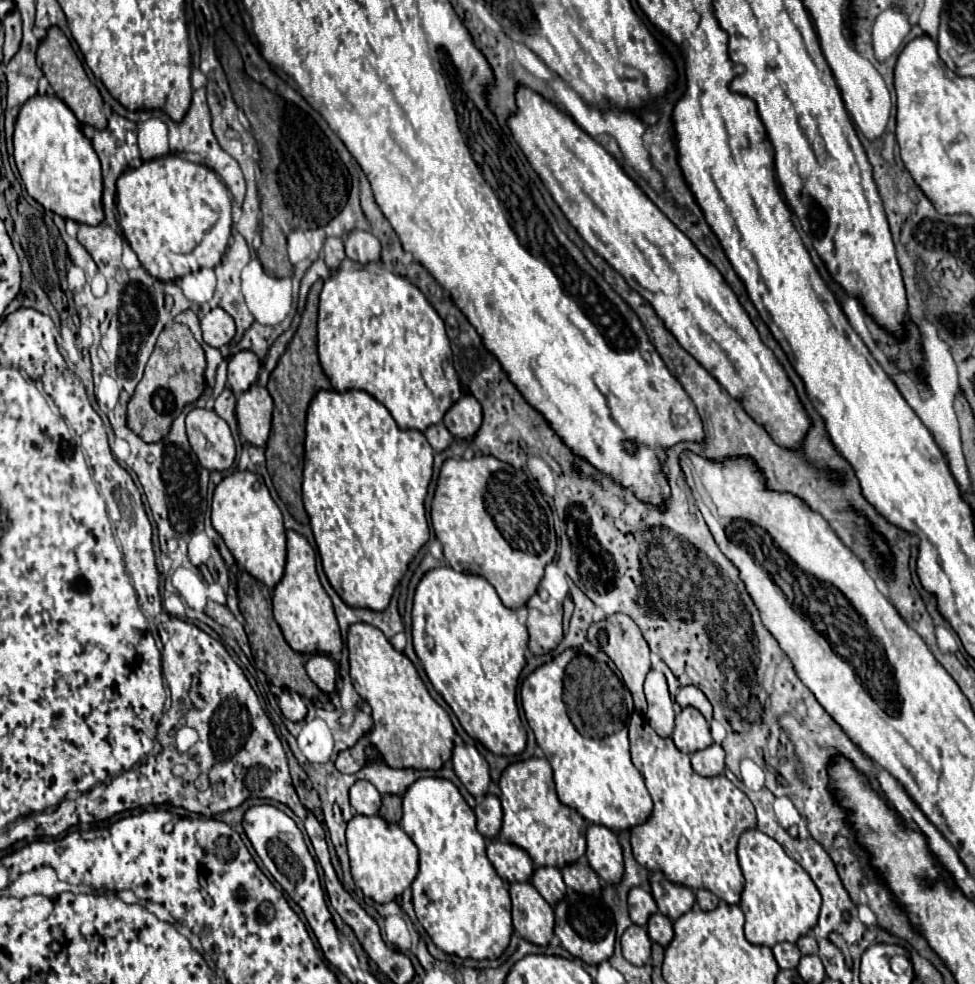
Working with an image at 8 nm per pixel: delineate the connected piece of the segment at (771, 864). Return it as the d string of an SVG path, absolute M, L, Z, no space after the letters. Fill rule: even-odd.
M749 828L741 834L737 846L739 866L745 876L745 888L741 892L741 910L745 914L745 936L751 944L773 948L779 942L797 942L801 934L807 934L819 916L821 894L811 882L811 876L791 860L785 850L767 834L757 828Z

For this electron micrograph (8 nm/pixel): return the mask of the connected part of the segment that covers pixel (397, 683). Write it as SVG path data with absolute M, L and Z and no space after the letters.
M363 622L349 626L347 646L351 682L357 694L371 706L373 728L353 748L347 748L337 754L335 768L343 774L353 774L363 768L363 748L369 742L379 754L383 754L383 760L389 766L439 770L445 764L445 758L451 758L455 728L451 724L449 714L431 698L411 660L403 652L395 650L379 628Z

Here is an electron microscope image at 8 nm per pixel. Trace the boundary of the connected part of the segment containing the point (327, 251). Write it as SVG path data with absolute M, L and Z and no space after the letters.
M329 236L325 240L325 246L323 246L323 258L325 258L325 262L327 262L327 266L331 270L337 270L339 268L339 262L345 258L343 240L341 238L335 238L335 236Z

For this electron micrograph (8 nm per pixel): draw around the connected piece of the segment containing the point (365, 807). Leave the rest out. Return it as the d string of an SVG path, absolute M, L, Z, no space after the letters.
M357 780L349 790L349 798L357 814L373 816L381 806L381 794L369 780Z

